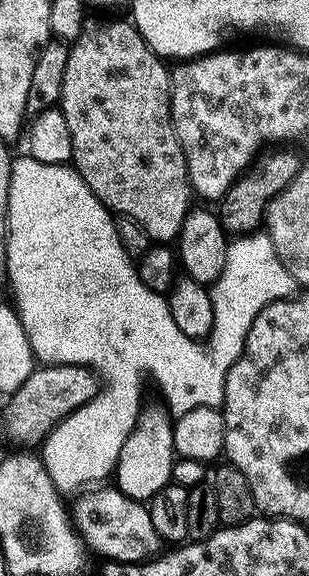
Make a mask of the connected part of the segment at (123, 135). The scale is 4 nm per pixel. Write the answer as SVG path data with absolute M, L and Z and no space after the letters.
M86 19L81 37L72 41L69 49L69 61L67 62L67 74L64 75L62 98L59 103L59 109L66 116L68 129L71 130L71 140L74 142L74 154L71 161L72 167L77 169L101 203L109 209L110 212L118 217L126 216L129 220L134 220L147 235L151 241L158 245L172 245L174 242L180 241L181 231L187 222L190 212L194 211L195 193L193 183L189 177L189 167L187 166L187 158L183 146L177 137L177 131L173 125L173 77L170 69L167 67L166 61L162 57L156 56L147 46L147 42L141 37L141 31L132 23L124 24L121 20L93 20Z

